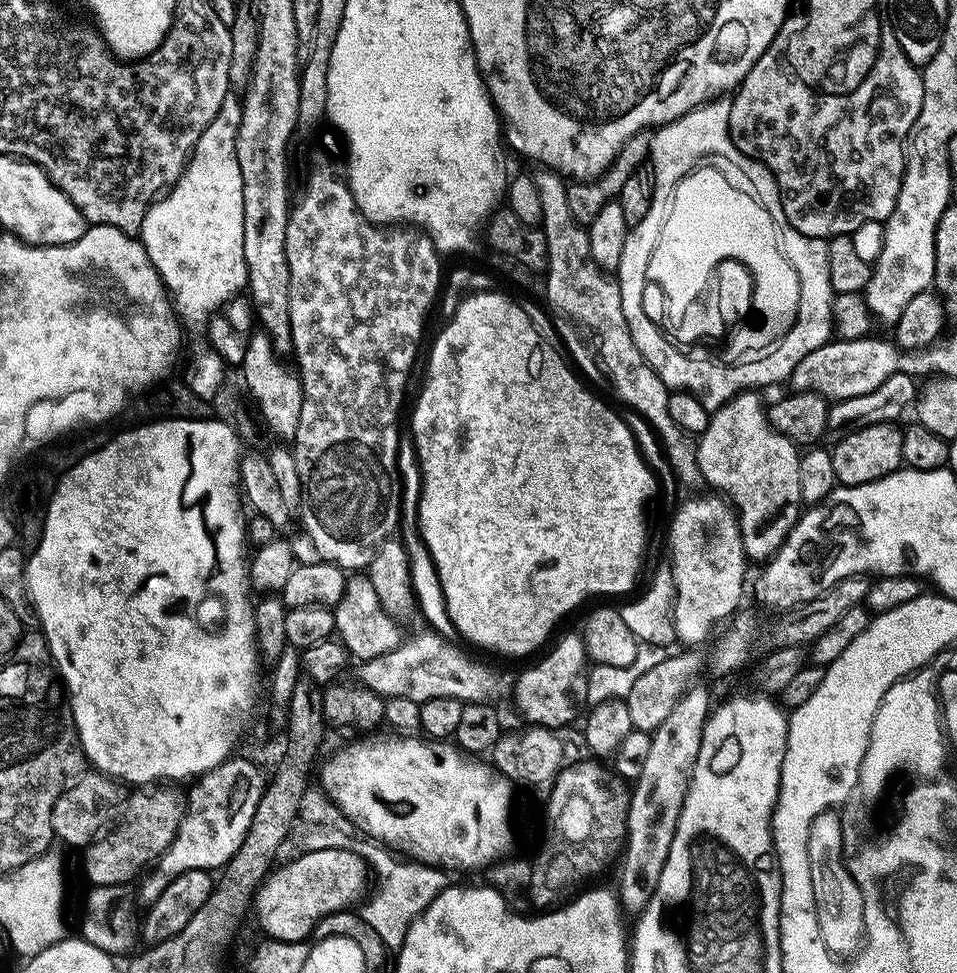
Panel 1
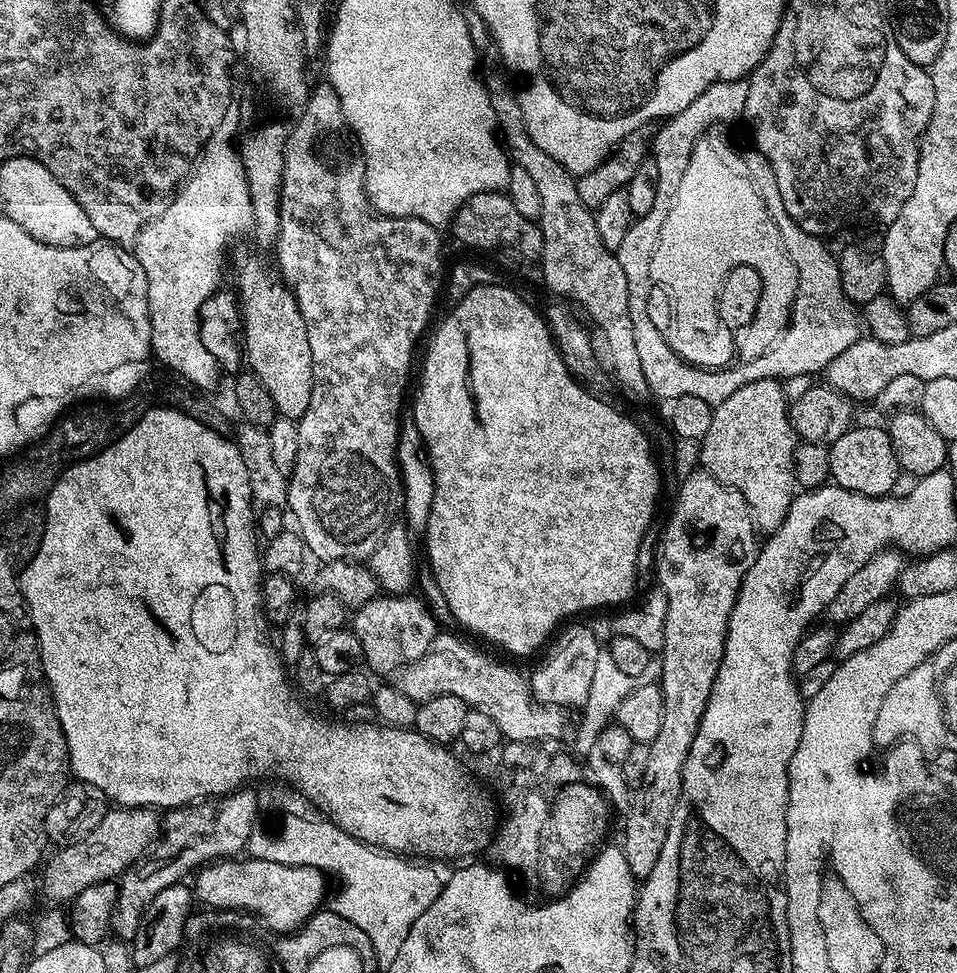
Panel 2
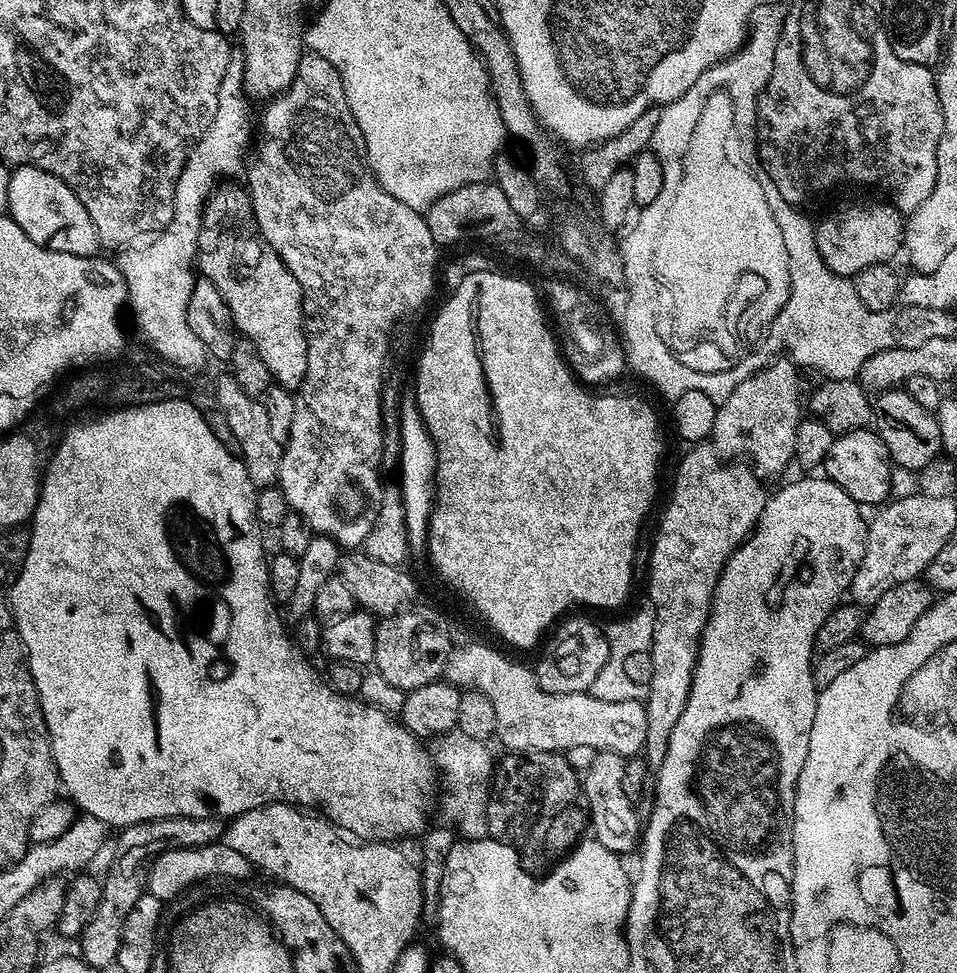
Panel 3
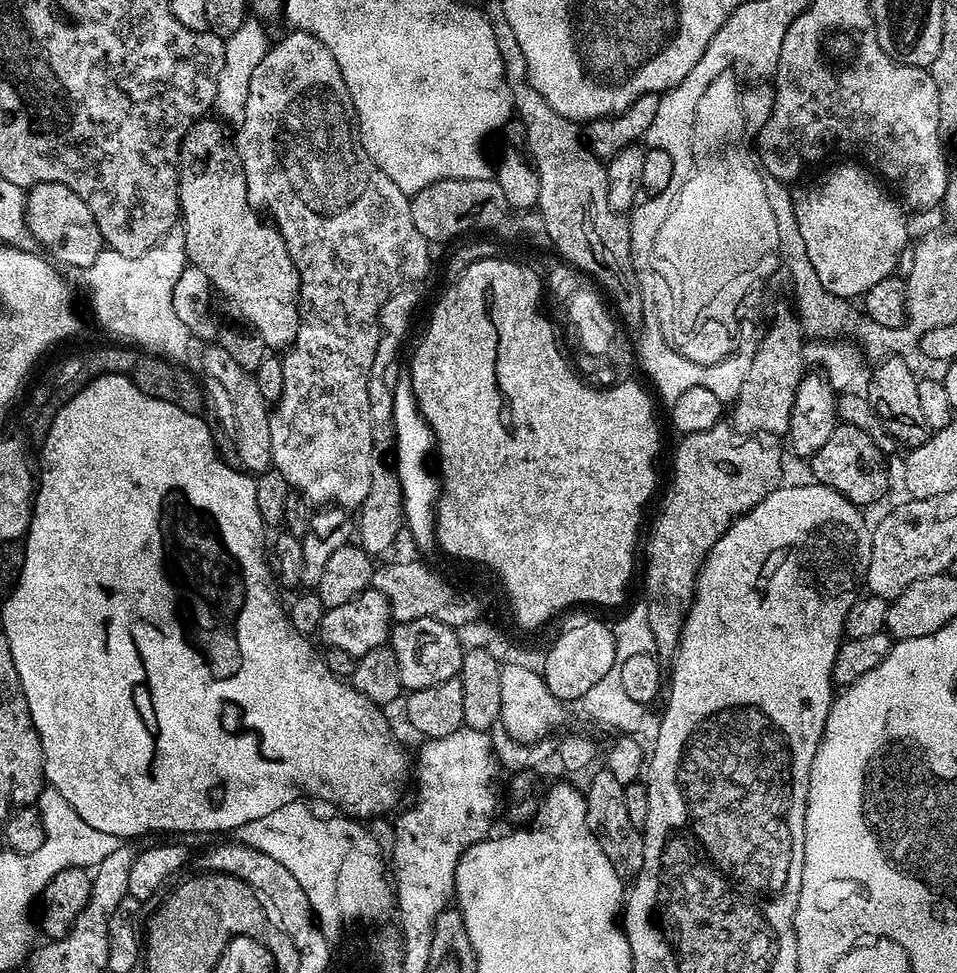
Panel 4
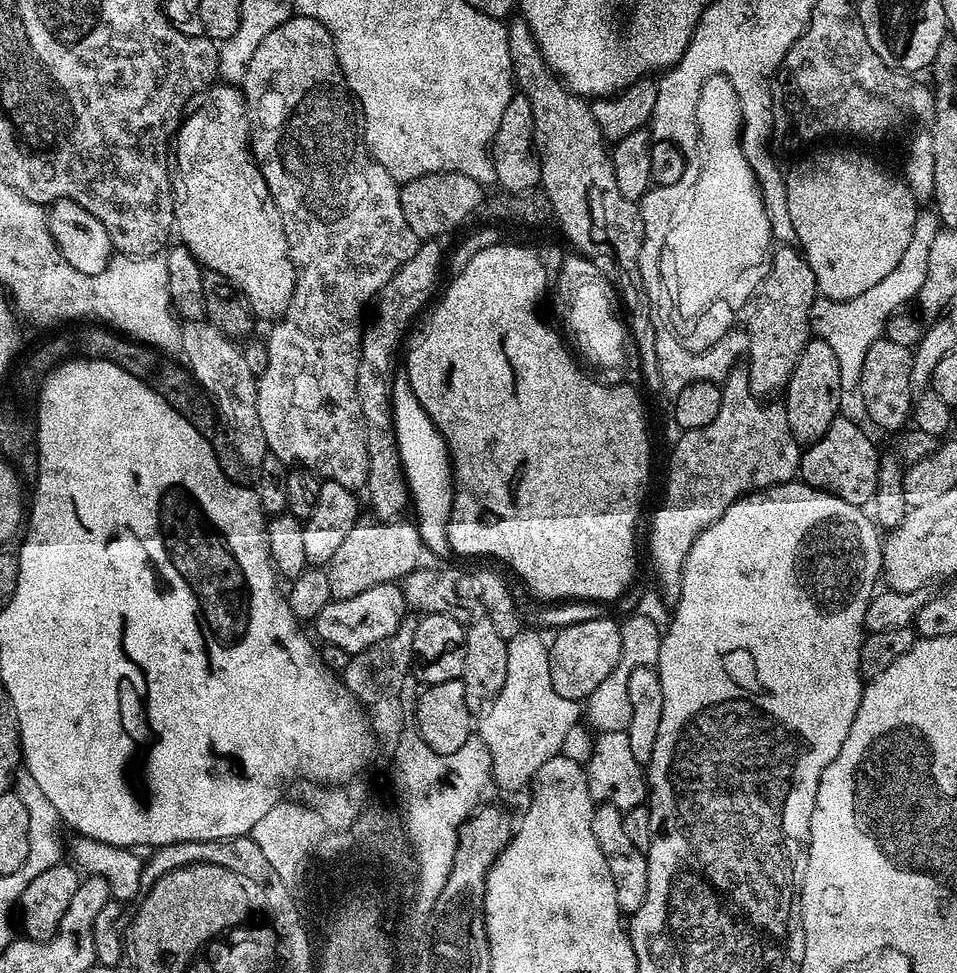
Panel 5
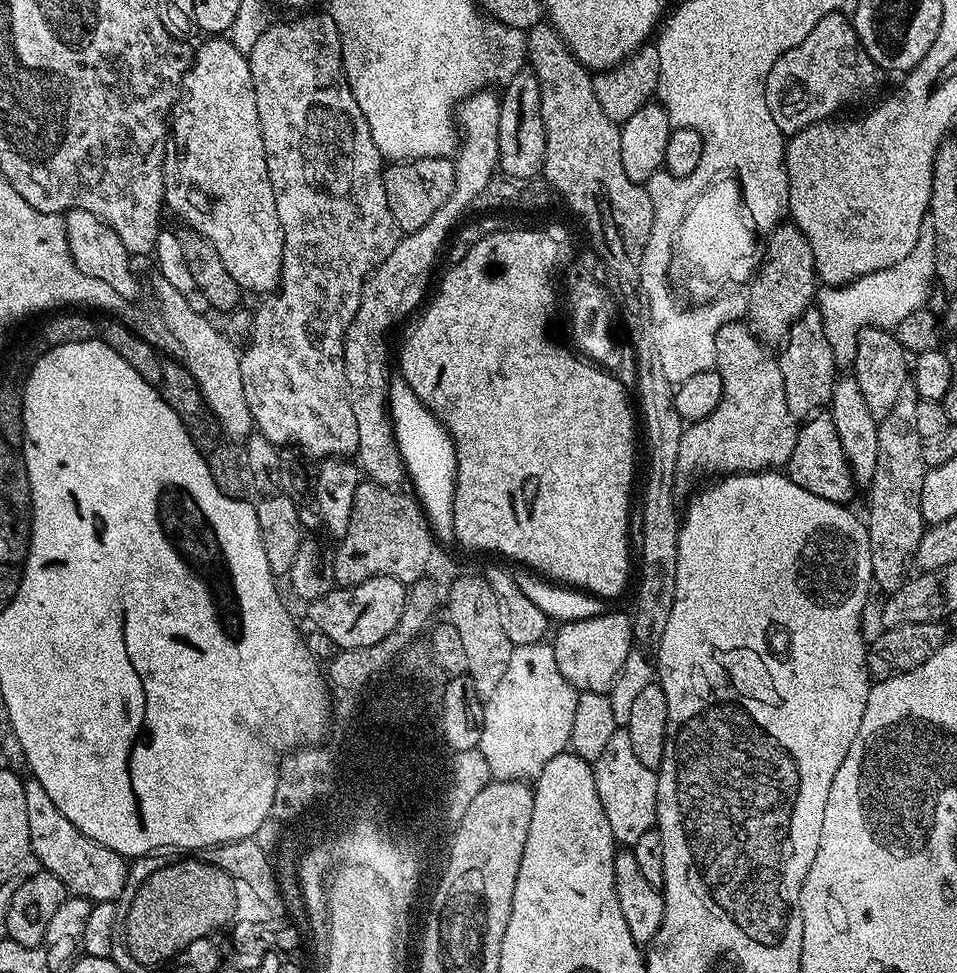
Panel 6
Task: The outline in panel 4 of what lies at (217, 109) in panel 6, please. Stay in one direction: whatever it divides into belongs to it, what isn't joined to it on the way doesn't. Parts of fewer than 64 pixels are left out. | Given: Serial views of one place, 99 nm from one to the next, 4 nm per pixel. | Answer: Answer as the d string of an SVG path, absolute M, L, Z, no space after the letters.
M205 118L197 120L184 136L184 142L180 146L180 220L182 221L182 231L184 233L184 245L186 246L186 254L188 255L188 263L198 266L198 270L202 270L202 274L206 274L206 278L210 278L213 289L217 293L220 292L240 311L240 316L245 325L256 335L262 338L265 349L280 348L279 350L287 350L291 348L294 338L298 334L298 326L300 325L300 275L294 266L294 262L290 258L290 254L286 250L286 242L282 238L282 234L277 230L275 224L267 219L260 220L261 213L252 207L250 198L248 197L248 187L246 186L246 174L242 170L242 162L240 156L236 153L236 146L233 137L230 135L229 129L225 127L219 119Z

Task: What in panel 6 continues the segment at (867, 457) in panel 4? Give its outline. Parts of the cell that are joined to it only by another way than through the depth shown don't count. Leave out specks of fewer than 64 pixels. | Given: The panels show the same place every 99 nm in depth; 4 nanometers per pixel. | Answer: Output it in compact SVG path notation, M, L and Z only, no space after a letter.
M821 410L815 416L807 417L797 427L796 433L798 442L794 442L794 454L790 454L786 465L786 475L792 479L794 486L802 486L802 490L810 490L810 494L818 494L818 498L826 498L835 504L851 505L858 485L852 478L838 430L834 430L831 411Z

